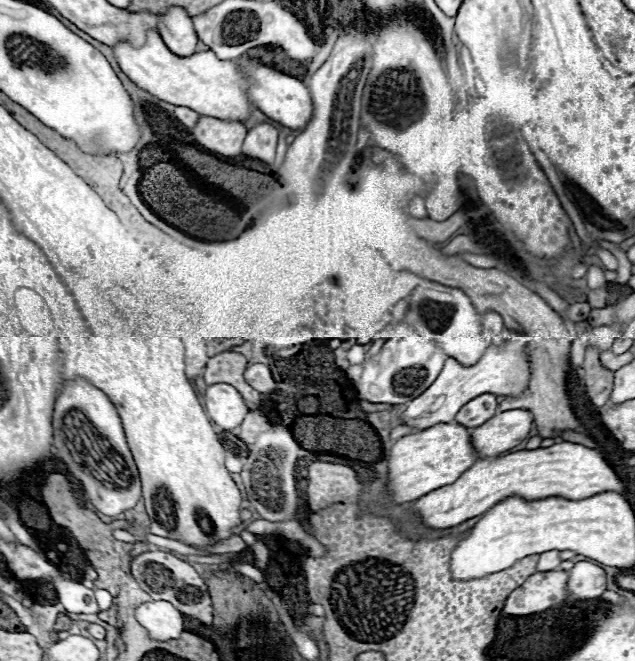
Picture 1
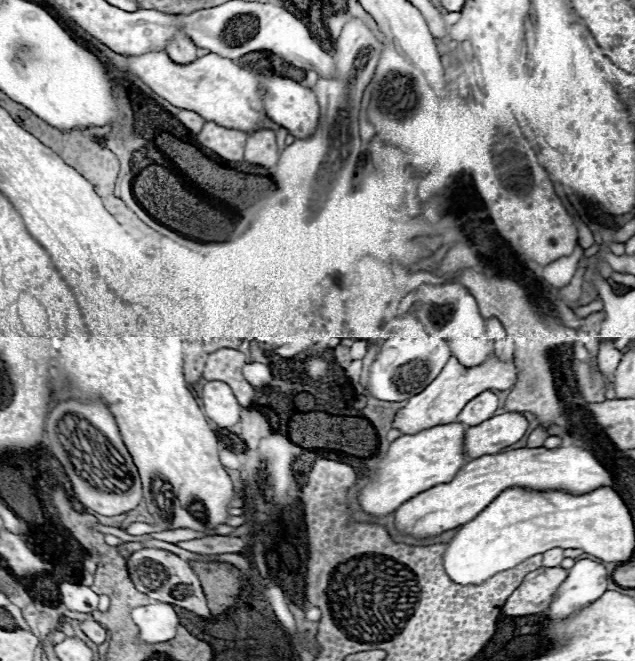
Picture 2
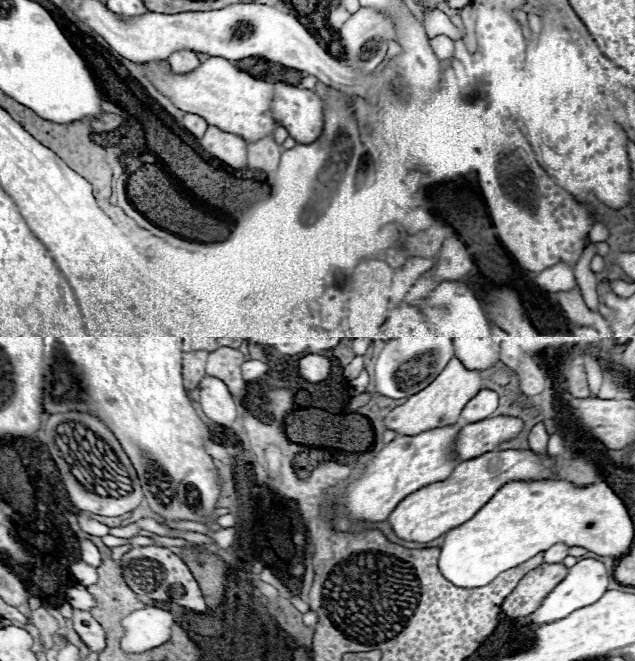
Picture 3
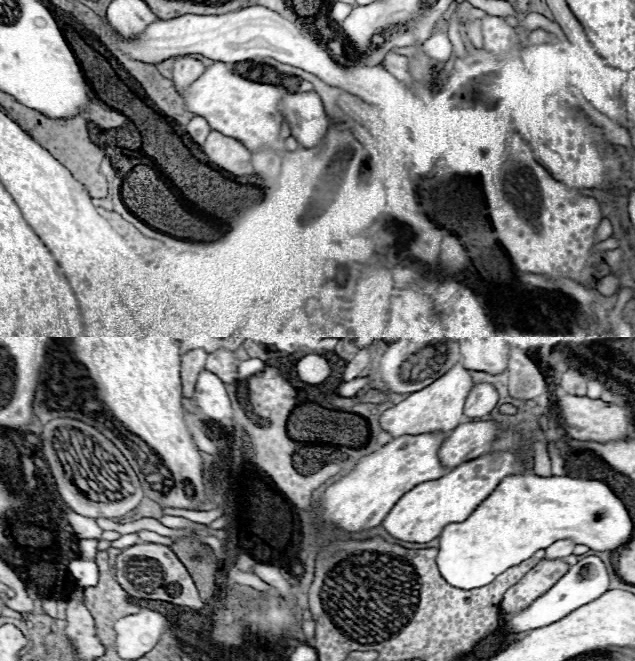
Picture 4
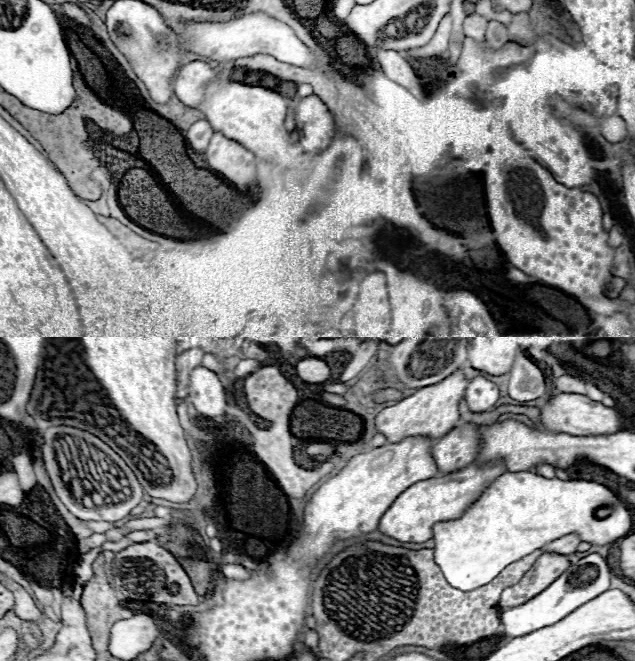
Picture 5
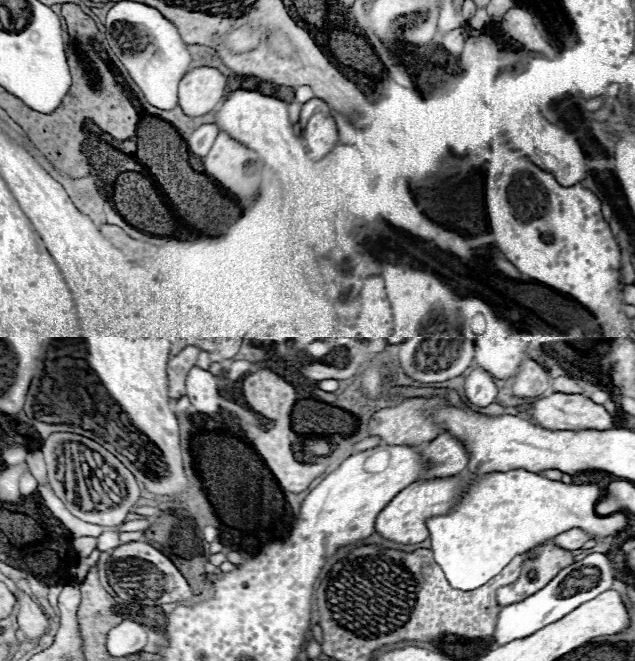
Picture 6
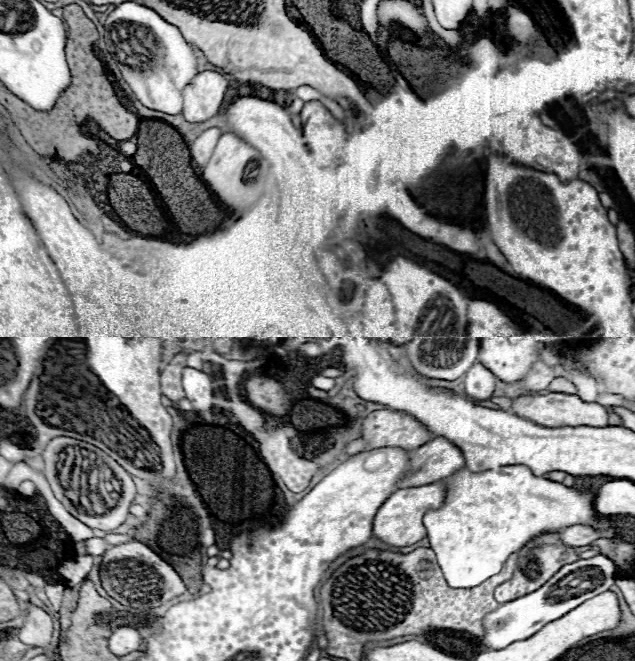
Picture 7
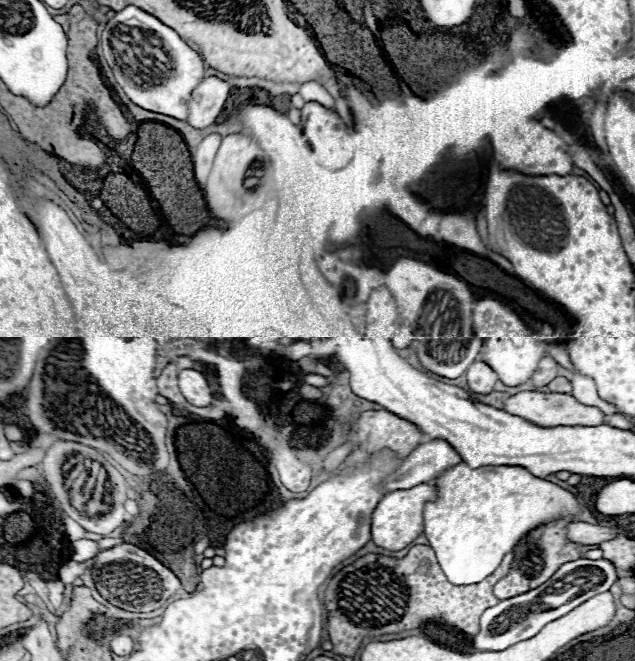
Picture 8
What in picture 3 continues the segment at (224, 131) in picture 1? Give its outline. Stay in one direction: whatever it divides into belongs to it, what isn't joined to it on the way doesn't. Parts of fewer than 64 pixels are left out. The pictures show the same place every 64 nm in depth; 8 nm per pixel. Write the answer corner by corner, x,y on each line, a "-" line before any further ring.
208,126
206,134
200,138
200,146
214,158
222,160
232,168
246,168
246,142
236,134
222,132
216,126

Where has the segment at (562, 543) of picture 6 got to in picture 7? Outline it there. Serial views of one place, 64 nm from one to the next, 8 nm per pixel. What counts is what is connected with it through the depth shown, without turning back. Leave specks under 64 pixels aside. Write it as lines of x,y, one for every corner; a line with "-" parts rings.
580,524
568,526
568,528
564,528
564,530
560,532
560,540
562,540
566,546
572,546
572,548
588,546
588,544
592,544
594,540
598,540
598,538
602,538
602,536
604,536
604,532
594,530
594,528
590,528
590,526
580,526

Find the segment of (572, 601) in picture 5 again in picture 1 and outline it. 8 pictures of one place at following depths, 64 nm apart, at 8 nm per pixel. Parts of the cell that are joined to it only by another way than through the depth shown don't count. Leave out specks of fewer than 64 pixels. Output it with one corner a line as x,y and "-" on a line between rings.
578,562
570,570
568,592
574,600
600,598
606,590
606,572
592,562

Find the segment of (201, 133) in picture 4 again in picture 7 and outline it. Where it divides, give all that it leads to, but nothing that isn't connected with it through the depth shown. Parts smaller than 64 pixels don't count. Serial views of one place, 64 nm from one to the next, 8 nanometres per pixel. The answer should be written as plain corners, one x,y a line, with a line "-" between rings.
208,128
204,130
192,144
190,144
190,152
192,152
192,158
196,160
198,168
200,168
200,174
204,170
204,166
208,164
210,156
212,156
212,150
220,138
220,128

